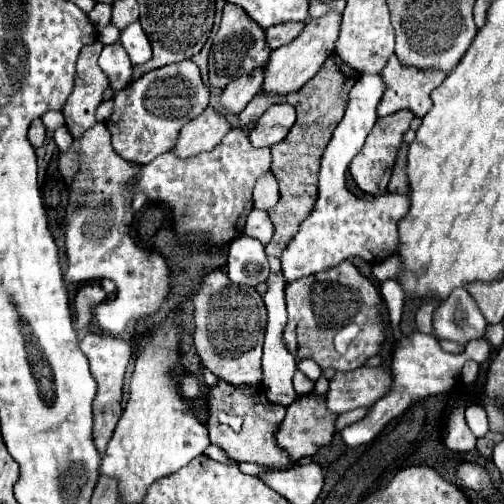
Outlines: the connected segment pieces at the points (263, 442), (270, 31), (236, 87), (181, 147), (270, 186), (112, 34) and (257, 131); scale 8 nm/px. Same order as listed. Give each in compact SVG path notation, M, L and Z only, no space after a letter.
M223 380L217 382L209 392L209 420L207 430L211 444L217 444L227 452L235 462L253 462L265 468L293 468L287 452L275 444L275 432L283 422L285 408L279 404L271 404L267 396L263 396L263 386L247 386L235 388Z
M283 22L283 24L277 24L277 26L271 26L265 30L265 36L267 36L267 46L271 50L275 48L281 48L285 44L289 44L293 38L299 36L299 32L303 30L303 22Z
M255 68L251 76L241 76L239 80L227 84L219 98L221 106L227 112L239 114L253 100L253 96L259 94L259 82L263 82L263 68Z
M207 106L201 116L183 126L173 152L181 158L189 158L199 152L213 150L229 130L231 124L227 122L227 118L213 106Z
M269 172L267 176L261 176L261 180L257 180L255 190L253 190L253 202L255 208L261 210L271 210L279 200L279 188L277 188L277 180L275 176Z
M107 24L105 28L99 30L99 42L115 44L117 40L119 40L119 28L115 28L115 24Z
M287 102L275 104L257 120L255 128L249 134L251 144L257 148L263 146L271 148L273 144L281 142L287 136L293 124L295 124L295 108Z

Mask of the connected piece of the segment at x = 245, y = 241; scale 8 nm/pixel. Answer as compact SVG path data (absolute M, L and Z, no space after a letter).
M245 234L235 238L229 246L227 276L231 282L243 286L257 286L267 282L269 262L265 256L265 246Z

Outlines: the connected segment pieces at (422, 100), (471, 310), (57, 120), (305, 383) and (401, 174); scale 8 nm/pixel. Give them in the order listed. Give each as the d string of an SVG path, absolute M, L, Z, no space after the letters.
M393 54L383 68L381 78L387 84L387 92L379 102L379 116L389 116L399 110L411 110L415 116L423 118L433 106L431 92L445 80L445 74L407 68Z
M455 288L455 292L433 312L433 336L439 340L455 340L461 346L473 338L483 338L485 326L487 322L479 306L463 288Z
M47 112L47 114L41 116L41 120L43 120L43 124L45 124L47 130L55 130L55 128L59 128L59 126L65 124L65 118L63 118L61 112Z
M297 370L297 372L295 372L295 378L293 378L293 386L295 386L295 392L297 392L299 396L303 396L303 394L313 392L315 382L311 382L301 370Z
M403 142L401 148L399 148L399 156L397 156L397 162L395 162L395 168L393 168L393 176L391 176L389 188L387 188L389 194L409 194L409 180L407 180L407 150L409 150L409 144Z

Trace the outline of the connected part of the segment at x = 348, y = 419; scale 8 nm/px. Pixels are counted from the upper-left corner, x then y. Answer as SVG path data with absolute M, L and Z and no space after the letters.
M357 408L357 410L349 410L349 412L341 414L341 416L337 418L337 430L345 428L345 426L349 426L349 424L353 424L353 422L363 420L363 418L367 416L367 412L369 412L369 408Z

